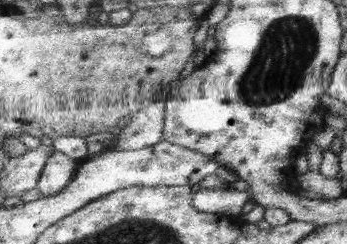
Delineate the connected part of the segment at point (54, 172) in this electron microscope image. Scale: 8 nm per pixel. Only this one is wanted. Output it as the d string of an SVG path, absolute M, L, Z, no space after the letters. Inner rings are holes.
M52 146L52 156L48 158L37 189L40 197L56 196L66 188L78 172L81 161L69 158L66 154L55 150Z

